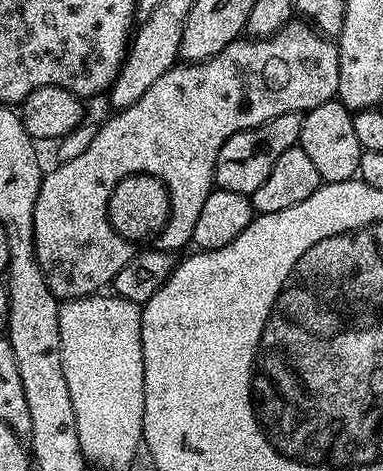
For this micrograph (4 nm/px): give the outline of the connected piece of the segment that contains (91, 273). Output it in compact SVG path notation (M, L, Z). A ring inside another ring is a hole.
M288 23L279 32L263 40L257 38L239 38L233 40L231 44L224 46L224 50L220 50L220 54L216 54L212 58L201 62L179 62L175 64L174 68L168 70L168 74L163 74L133 106L119 108L113 114L110 114L114 116L108 117L104 122L101 121L98 124L96 138L92 138L88 150L84 150L84 154L79 154L79 156L71 160L61 161L57 165L59 168L54 168L51 172L49 169L43 175L40 194L36 198L36 214L34 215L34 253L38 259L40 270L46 279L47 286L52 290L52 294L58 297L59 301L65 302L75 300L81 296L92 296L101 293L105 289L102 288L105 284L106 287L113 285L116 274L120 274L120 270L124 270L126 263L133 258L135 249L132 247L131 241L126 240L118 234L109 224L109 198L122 179L128 178L129 175L146 173L163 181L167 188L167 194L170 195L170 216L167 223L163 226L162 231L153 237L152 244L153 247L159 248L162 252L177 253L177 248L182 248L185 244L189 245L193 241L194 231L196 230L196 217L200 214L200 209L204 206L204 201L207 200L208 194L213 192L216 187L214 182L216 158L220 154L224 142L228 142L228 138L232 138L232 134L243 132L249 128L255 128L272 118L280 118L280 114L292 114L293 112L305 114L316 106L320 106L324 102L337 97L338 83L340 82L338 45L333 39L327 38L309 23L301 23Z

